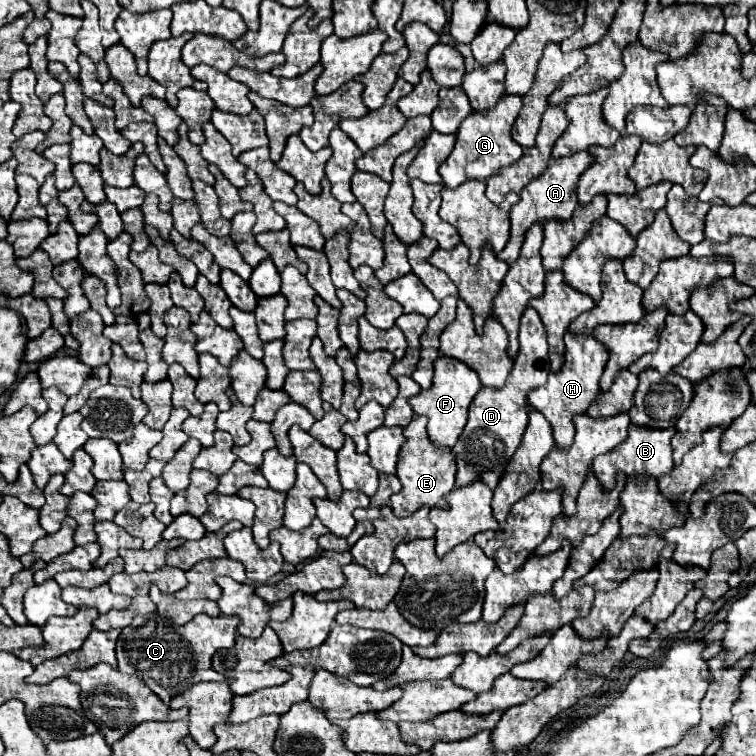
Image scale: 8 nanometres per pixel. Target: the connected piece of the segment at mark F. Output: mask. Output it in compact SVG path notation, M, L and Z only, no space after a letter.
M437 357L435 361L435 377L433 385L427 391L419 391L409 399L409 405L417 415L425 415L429 419L427 433L435 445L455 445L459 435L467 423L467 411L481 387L481 381L473 369L469 369L463 361L453 357Z

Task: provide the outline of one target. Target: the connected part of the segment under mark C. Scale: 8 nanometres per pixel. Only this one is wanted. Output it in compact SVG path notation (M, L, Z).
M153 613L149 617L135 617L133 623L121 629L117 639L117 665L121 673L141 677L153 693L161 697L163 703L169 703L171 697L183 693L189 685L201 681L225 681L221 673L213 671L211 659L217 649L235 645L237 637L237 617L209 617L197 615L185 625L175 625L173 621Z

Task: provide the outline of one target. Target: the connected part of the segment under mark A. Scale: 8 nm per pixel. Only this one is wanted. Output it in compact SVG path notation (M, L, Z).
M587 151L573 153L573 157L561 157L561 161L551 161L549 167L545 169L545 173L541 173L541 177L537 177L537 181L531 181L529 185L525 185L525 189L521 189L519 201L511 207L511 239L509 239L507 247L497 255L499 259L507 261L509 265L513 265L517 261L519 249L525 239L525 231L533 223L545 223L549 219L569 219L573 215L575 207L579 205L577 181L591 163L593 163L593 155Z

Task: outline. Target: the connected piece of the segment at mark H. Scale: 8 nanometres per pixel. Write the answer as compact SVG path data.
M567 331L563 341L565 341L565 361L561 371L549 373L547 385L543 385L541 389L533 389L529 393L531 407L543 413L551 423L557 447L569 447L573 443L573 435L575 435L573 415L587 411L591 401L597 397L599 379L609 357L609 351L605 351L605 345L601 345L595 337L573 337L573 333Z

